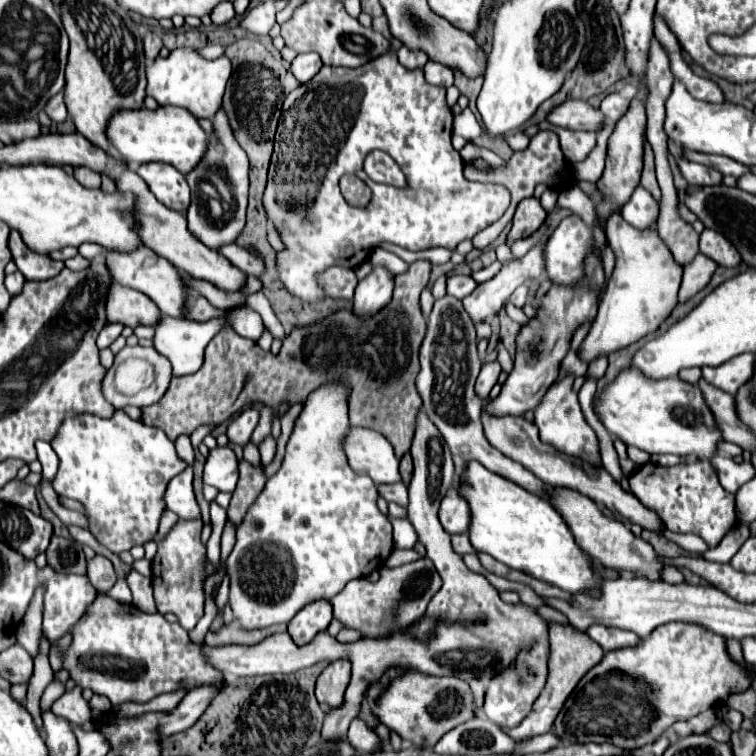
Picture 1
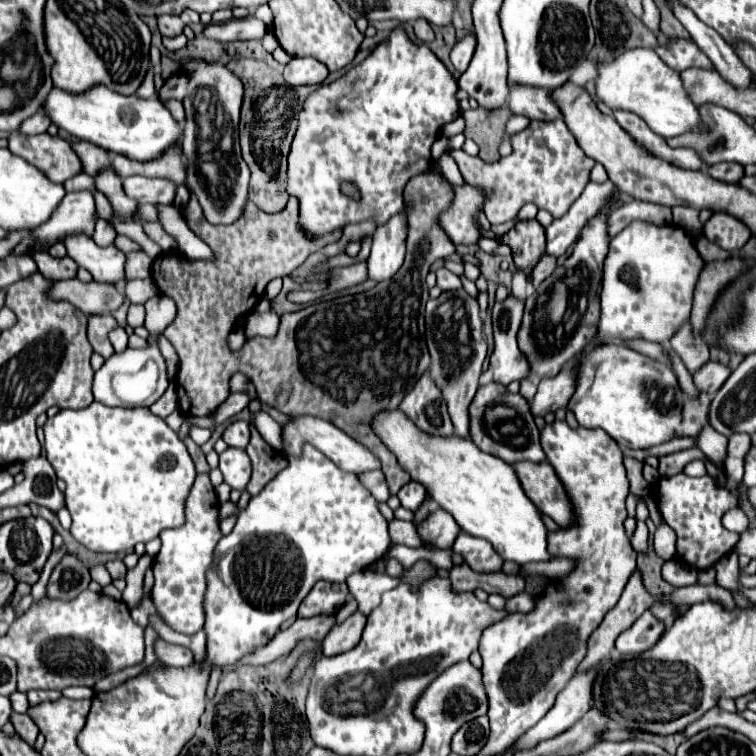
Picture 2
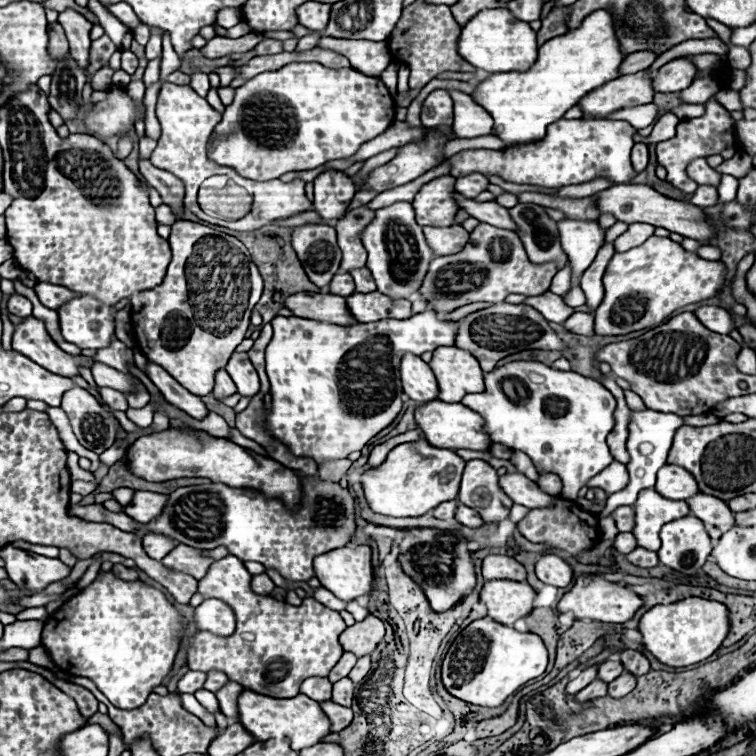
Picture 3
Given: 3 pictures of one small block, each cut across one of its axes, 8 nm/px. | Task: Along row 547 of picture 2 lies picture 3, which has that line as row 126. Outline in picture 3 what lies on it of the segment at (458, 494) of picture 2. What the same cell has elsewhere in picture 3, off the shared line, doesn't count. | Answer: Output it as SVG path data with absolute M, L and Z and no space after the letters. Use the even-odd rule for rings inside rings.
M598 10L598 12L590 14L588 18L584 18L582 26L576 28L574 32L568 32L560 38L552 38L552 40L544 42L538 50L538 62L534 62L528 72L524 72L524 74L520 74L520 72L490 74L484 82L478 84L472 98L478 106L482 106L494 118L492 136L498 136L506 148L516 146L516 144L538 142L546 136L546 128L552 122L560 120L566 114L566 110L570 110L582 96L596 90L598 86L614 80L616 70L622 60L624 60L624 54L620 54L620 46L616 42L612 16L606 10Z

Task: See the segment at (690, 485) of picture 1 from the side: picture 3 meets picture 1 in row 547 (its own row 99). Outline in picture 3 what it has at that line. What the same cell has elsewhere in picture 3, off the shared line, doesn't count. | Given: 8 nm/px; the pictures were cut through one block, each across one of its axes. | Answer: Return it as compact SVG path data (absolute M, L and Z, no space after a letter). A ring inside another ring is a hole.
M714 96L706 102L706 110L700 118L690 118L690 120L682 120L676 128L676 136L670 138L670 140L664 140L664 142L658 142L656 144L656 156L658 156L658 164L666 168L668 176L666 180L676 186L678 190L690 194L694 192L698 186L692 178L688 178L686 174L686 168L692 160L696 158L706 158L706 156L712 156L712 154L720 154L722 150L726 148L742 148L736 140L736 132L734 132L734 120L732 116L728 114L728 110L724 106L720 106Z

